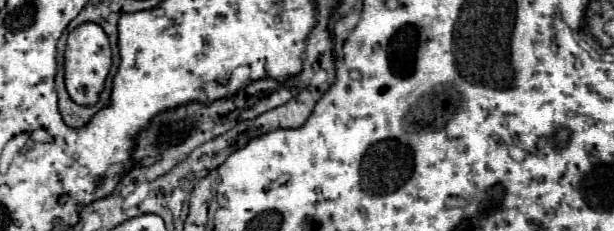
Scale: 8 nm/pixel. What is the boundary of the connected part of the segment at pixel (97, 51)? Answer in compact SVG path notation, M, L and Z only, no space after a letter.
M82 23L68 35L66 55L64 55L64 71L66 71L66 89L78 105L94 105L98 101L100 91L104 89L106 75L110 71L110 43L108 35L98 23Z

